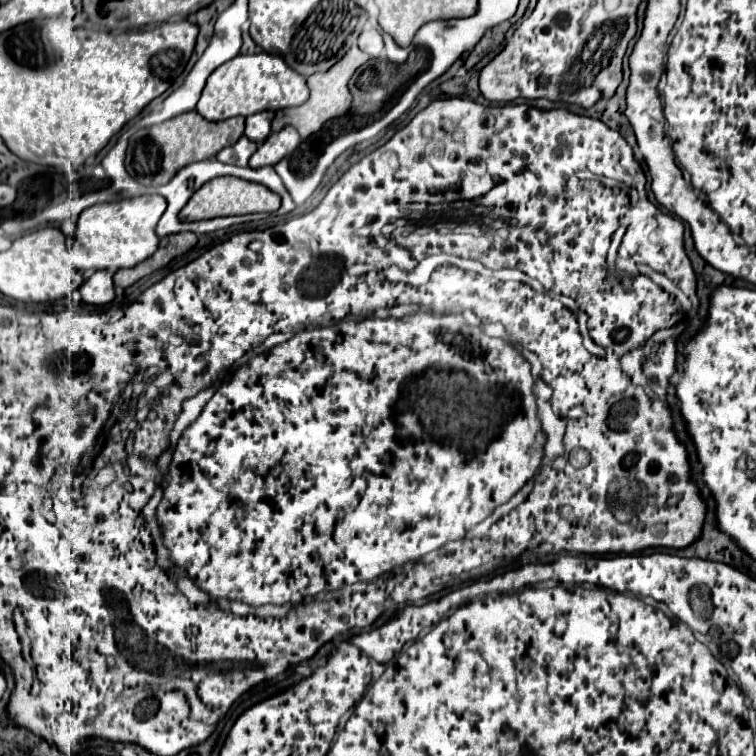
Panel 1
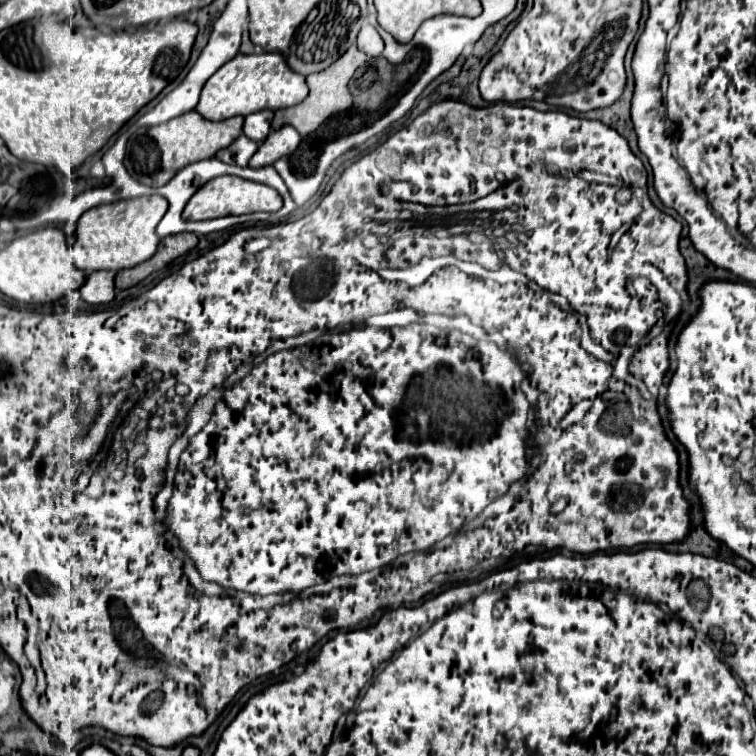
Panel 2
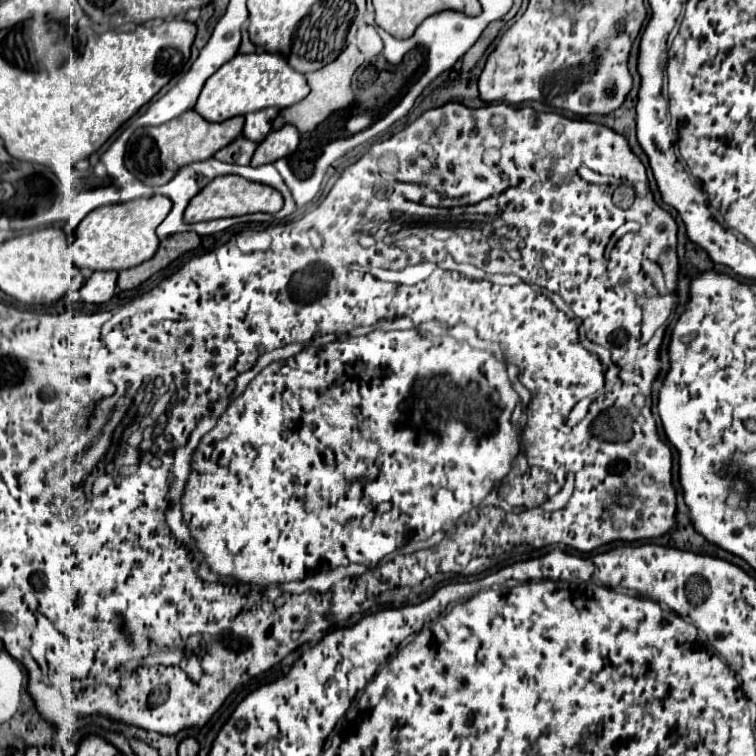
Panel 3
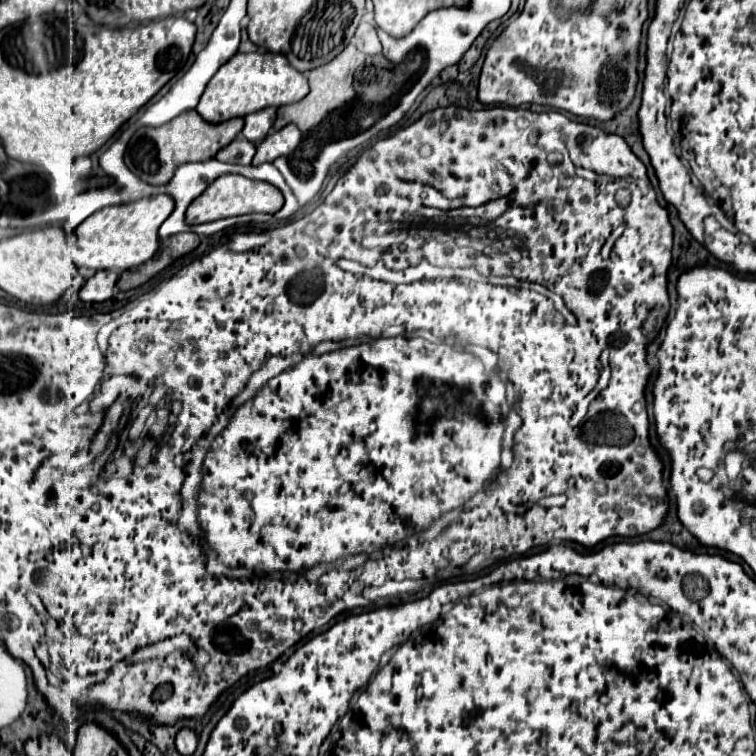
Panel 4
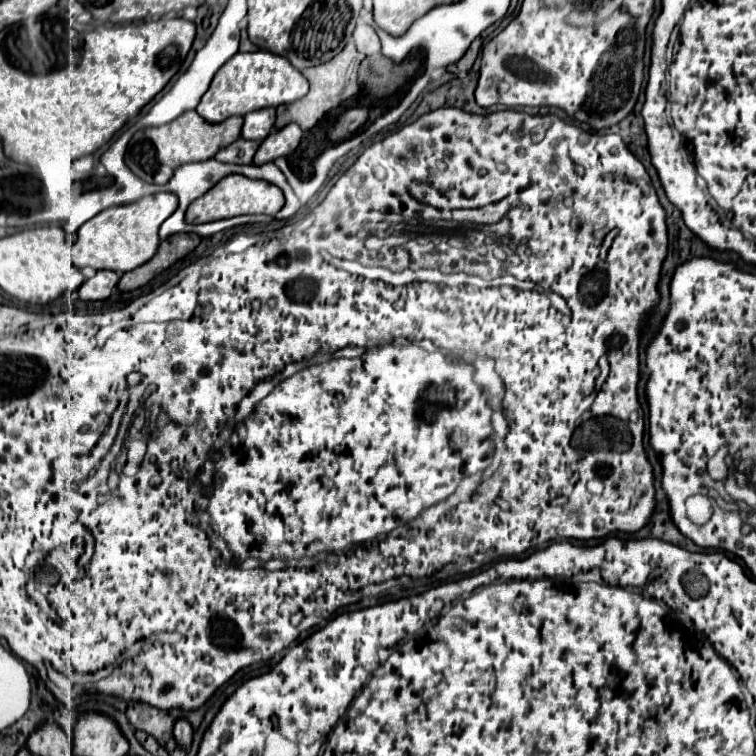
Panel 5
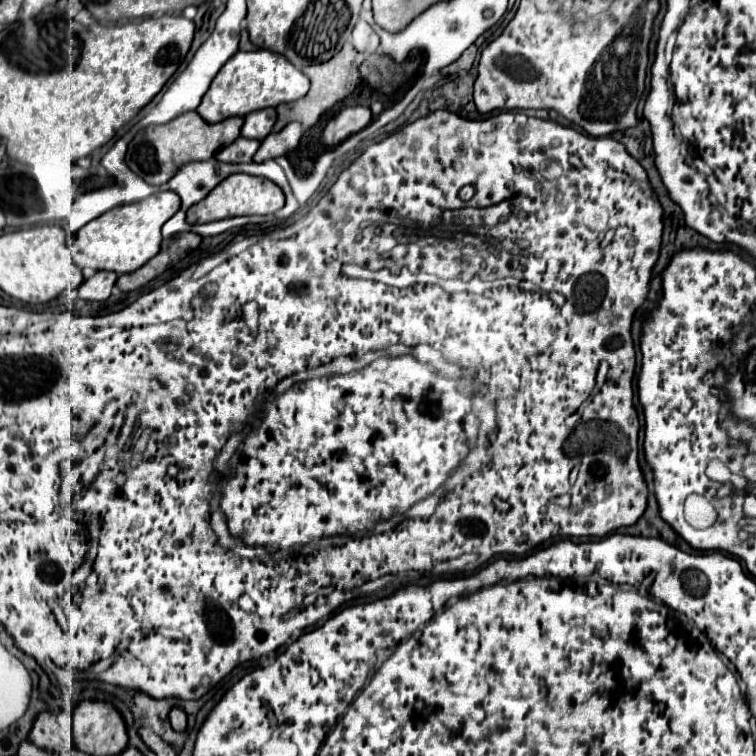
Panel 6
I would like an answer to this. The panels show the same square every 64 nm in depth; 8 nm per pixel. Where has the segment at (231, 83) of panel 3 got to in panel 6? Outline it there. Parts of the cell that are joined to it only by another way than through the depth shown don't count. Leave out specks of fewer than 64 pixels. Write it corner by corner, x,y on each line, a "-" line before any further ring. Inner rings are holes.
254,50
254,52
236,52
216,74
210,90
202,98
198,106
198,114
214,124
222,122
230,116
246,116
248,112
278,106
282,102
294,102
306,96
310,88
310,80
292,66
282,54
274,54
270,50

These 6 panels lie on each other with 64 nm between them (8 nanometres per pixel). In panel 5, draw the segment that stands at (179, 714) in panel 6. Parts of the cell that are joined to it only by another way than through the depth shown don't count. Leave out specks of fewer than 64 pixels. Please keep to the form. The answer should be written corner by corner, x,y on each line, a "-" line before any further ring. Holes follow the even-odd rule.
178,718
178,720
174,722
174,738
176,738
176,742
182,744
184,748
190,746
190,742
192,742
192,726
190,726
184,718

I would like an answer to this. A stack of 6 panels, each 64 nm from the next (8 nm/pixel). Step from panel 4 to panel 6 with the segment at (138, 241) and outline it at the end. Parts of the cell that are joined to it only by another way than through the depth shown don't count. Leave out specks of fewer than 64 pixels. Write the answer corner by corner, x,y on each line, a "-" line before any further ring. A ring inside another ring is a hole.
158,192
140,202
116,206
102,216
94,218
86,226
82,226
76,234
76,252
74,262
78,268
94,268
108,270
116,274
130,274
142,268
150,258
154,258
160,250
162,242
162,226
180,210
180,198
174,192

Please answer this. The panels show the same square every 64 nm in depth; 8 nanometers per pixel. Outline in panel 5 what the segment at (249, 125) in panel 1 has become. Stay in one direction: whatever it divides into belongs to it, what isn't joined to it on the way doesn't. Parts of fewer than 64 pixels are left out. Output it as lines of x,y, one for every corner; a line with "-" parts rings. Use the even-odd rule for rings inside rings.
256,110
254,114
246,114
242,126
242,138
262,142
270,134
274,120
276,120
276,110

